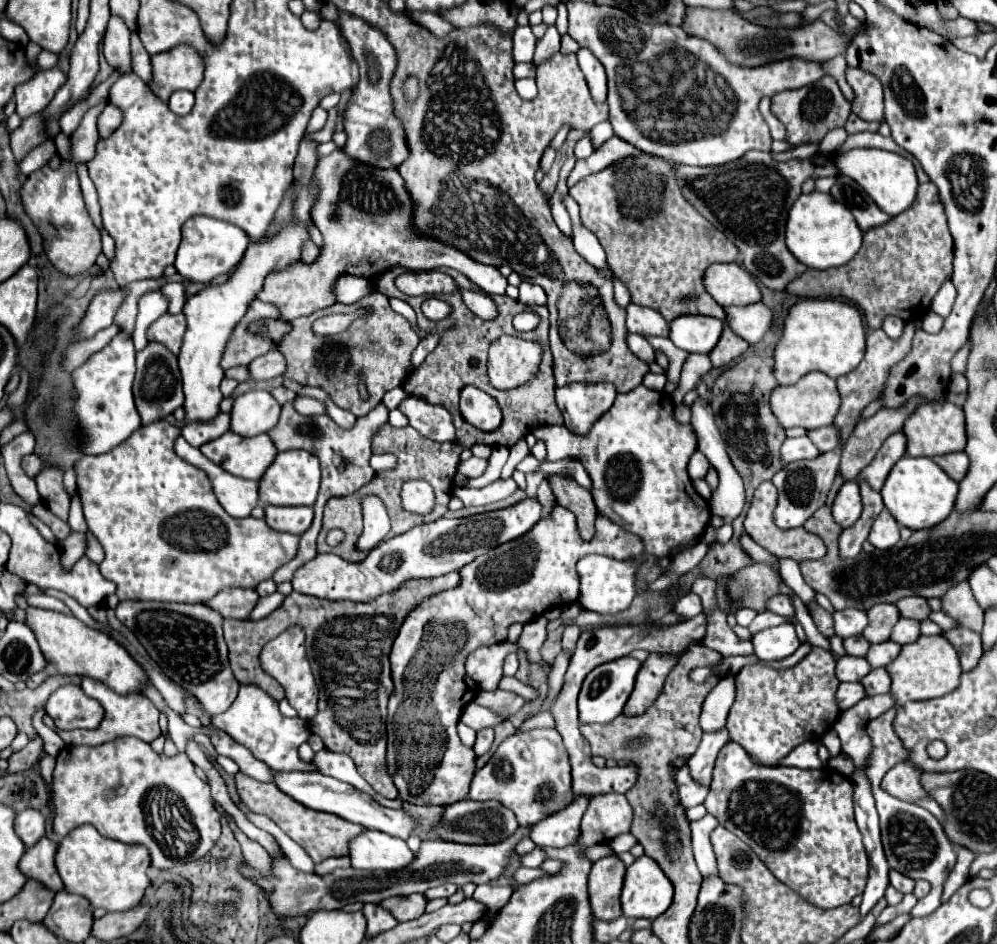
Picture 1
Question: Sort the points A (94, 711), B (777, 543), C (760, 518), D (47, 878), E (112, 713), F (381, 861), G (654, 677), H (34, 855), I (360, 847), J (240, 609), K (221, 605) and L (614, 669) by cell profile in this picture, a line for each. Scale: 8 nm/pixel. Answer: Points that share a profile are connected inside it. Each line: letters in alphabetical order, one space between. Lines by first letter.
A
B C
D H
E
F I
G
J K
L

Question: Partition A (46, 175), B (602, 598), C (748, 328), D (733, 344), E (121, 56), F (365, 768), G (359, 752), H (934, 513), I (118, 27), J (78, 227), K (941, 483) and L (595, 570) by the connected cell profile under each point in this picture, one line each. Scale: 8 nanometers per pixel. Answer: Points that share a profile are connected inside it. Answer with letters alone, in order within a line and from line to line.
A J
B L
C
D
E I
F G
H K

